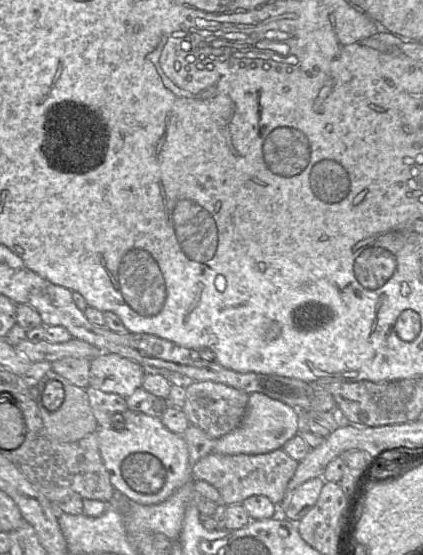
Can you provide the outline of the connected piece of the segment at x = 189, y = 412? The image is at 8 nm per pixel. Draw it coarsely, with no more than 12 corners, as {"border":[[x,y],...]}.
{"border":[[186,380],[181,408],[217,439],[237,428],[249,394],[211,380]]}

